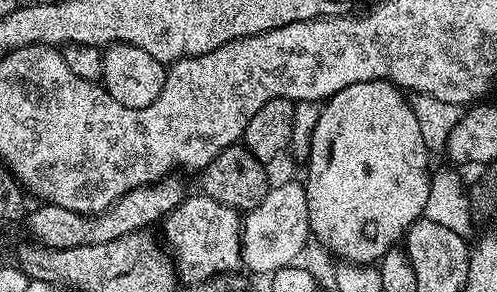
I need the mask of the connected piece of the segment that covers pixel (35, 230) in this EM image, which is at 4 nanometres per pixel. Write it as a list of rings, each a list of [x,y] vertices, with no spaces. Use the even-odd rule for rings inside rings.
[[[180,176],[159,178],[150,186],[139,186],[126,192],[116,201],[114,206],[103,210],[101,214],[78,214],[61,206],[40,204],[27,215],[26,227],[35,241],[50,248],[78,248],[106,244],[110,240],[126,238],[130,234],[138,234],[152,228],[168,217],[174,210],[179,210],[186,197],[184,182]],[[36,210],[36,211],[35,211]]]

